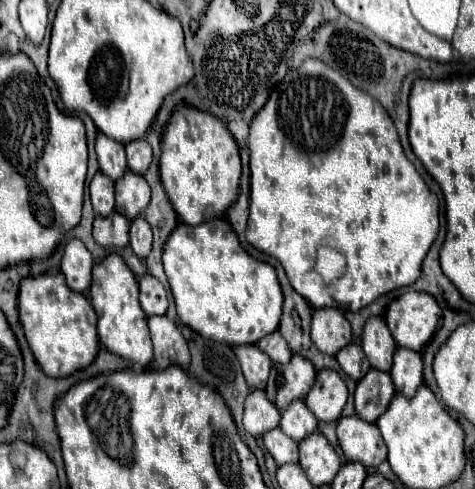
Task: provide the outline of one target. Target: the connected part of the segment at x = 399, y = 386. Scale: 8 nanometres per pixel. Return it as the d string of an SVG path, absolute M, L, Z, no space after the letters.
M397 348L393 356L393 368L391 378L395 384L395 390L407 398L411 398L417 388L423 384L423 362L421 354L407 348Z

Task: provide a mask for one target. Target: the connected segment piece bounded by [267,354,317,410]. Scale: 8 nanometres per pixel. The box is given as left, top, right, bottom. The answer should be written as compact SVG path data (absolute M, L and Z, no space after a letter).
M293 354L287 364L275 364L273 366L273 376L277 376L277 392L269 392L267 386L267 396L279 410L285 410L295 398L305 398L307 390L311 390L315 382L315 366L307 362L307 358Z

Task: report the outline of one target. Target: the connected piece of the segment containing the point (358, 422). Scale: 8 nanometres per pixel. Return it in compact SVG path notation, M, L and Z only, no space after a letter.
M357 416L339 418L337 438L349 460L357 460L363 466L377 468L387 458L387 446L375 424Z

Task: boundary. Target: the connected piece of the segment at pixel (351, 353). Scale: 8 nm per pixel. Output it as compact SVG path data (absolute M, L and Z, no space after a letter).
M347 344L343 350L337 352L335 358L341 364L343 372L349 374L353 380L363 378L363 374L369 370L369 362L367 362L363 348L359 344Z

